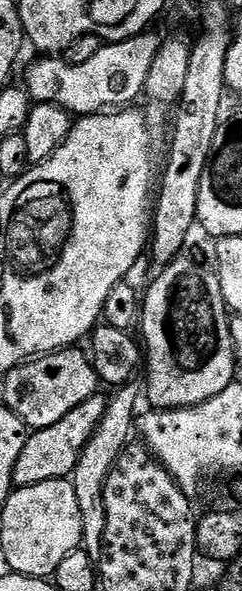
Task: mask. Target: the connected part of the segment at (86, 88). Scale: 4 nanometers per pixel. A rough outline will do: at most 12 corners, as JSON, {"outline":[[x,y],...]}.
{"outline":[[161,34],[101,44],[86,63],[44,55],[33,102],[70,115],[128,107],[143,94]]}

